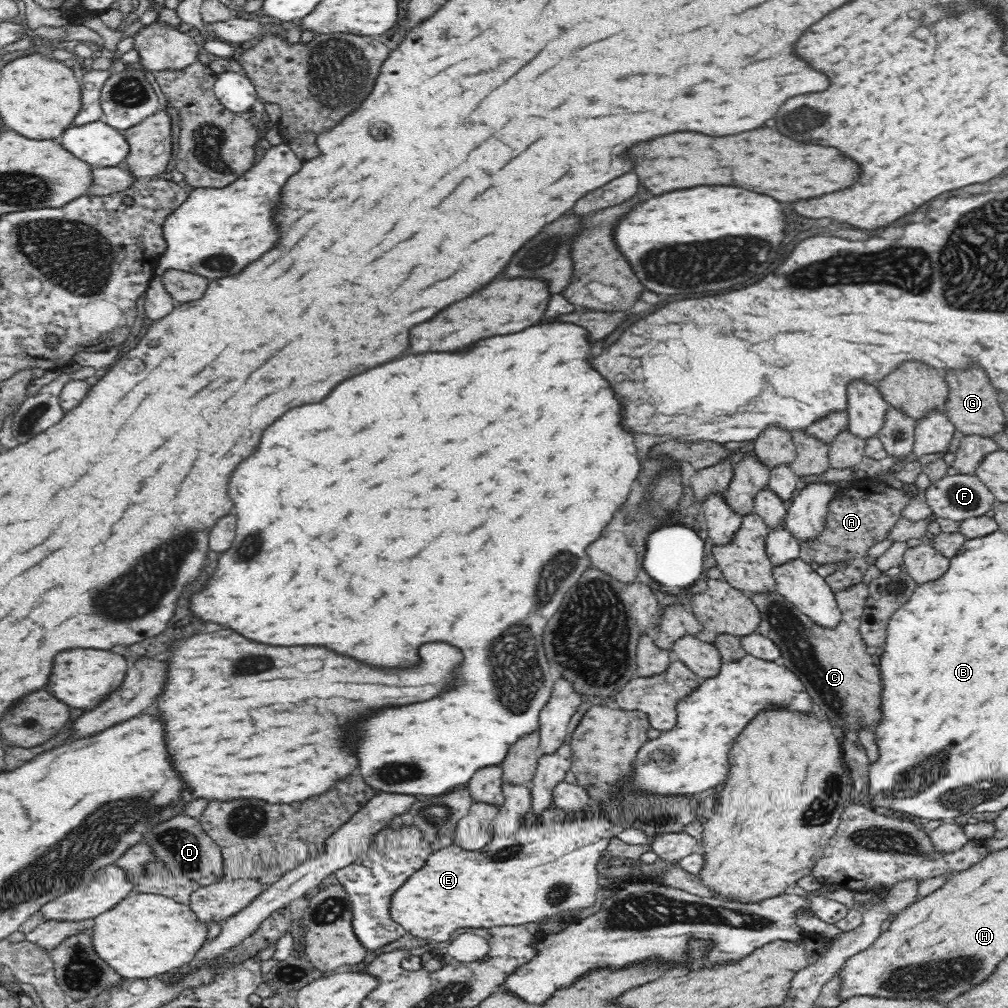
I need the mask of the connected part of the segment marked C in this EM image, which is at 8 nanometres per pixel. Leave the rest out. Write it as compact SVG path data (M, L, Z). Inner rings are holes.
M864 583L835 594L838 607L842 611L842 622L838 624L838 628L828 630L815 625L810 618L790 604L786 597L777 592L750 594L762 617L758 632L780 647L780 664L794 670L794 674L802 678L808 694L814 698L814 704L818 706L816 716L820 720L826 718L834 728L838 728L844 734L876 730L884 718L884 684L881 670L874 664L871 649L864 642L859 629L868 597L869 585Z

